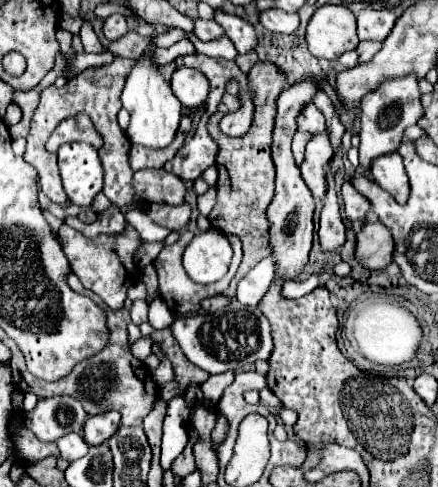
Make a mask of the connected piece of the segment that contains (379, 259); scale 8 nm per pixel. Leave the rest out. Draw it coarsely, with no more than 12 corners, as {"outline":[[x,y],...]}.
{"outline":[[379,221],[357,233],[355,259],[365,269],[393,261],[393,237]]}

